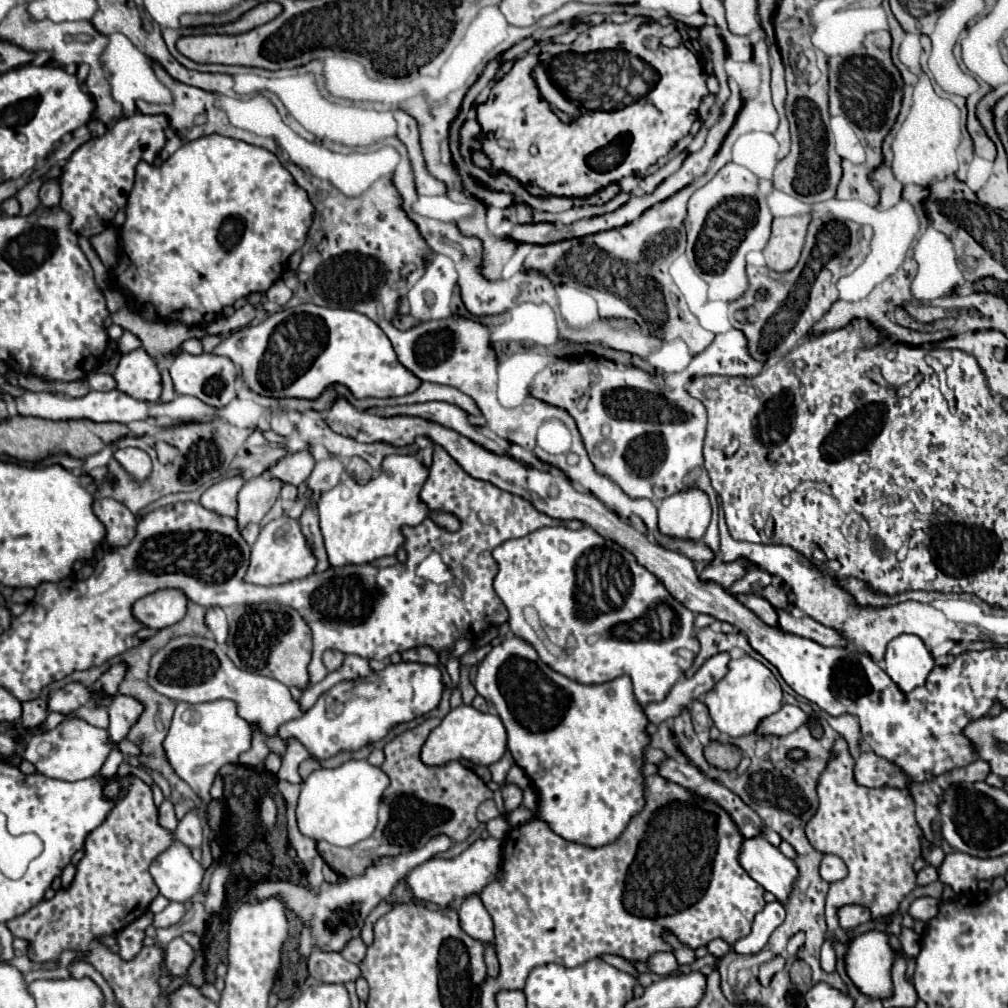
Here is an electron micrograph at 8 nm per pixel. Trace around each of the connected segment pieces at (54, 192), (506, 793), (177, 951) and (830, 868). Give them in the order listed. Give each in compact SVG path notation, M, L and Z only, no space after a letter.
M56 180L44 182L40 188L40 204L46 208L56 208L60 204L60 188Z
M504 786L502 798L504 798L504 810L506 810L506 814L510 814L522 804L522 790L516 786Z
M174 938L168 946L166 946L166 972L170 978L186 978L188 976L188 968L194 962L196 954L194 950L182 940L182 938Z
M826 854L826 856L822 858L822 864L820 864L820 876L822 876L826 882L842 880L842 878L846 878L846 874L848 874L848 868L846 868L846 864L844 864L838 856Z

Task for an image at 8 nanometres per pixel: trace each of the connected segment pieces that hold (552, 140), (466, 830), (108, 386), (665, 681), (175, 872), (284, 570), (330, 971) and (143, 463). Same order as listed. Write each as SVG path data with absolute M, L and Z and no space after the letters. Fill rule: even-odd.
M642 18L632 20L624 28L626 32L620 34L620 40L618 24L592 26L574 40L586 40L584 44L588 44L588 48L584 52L624 48L646 64L642 78L646 78L648 70L656 74L656 80L646 82L648 92L640 96L634 106L630 104L622 110L588 112L588 116L580 116L580 120L564 126L550 110L550 104L540 100L538 88L530 78L532 68L538 64L538 56L526 54L514 62L512 70L492 86L488 100L476 106L482 134L494 134L490 150L482 150L492 160L490 174L504 172L522 186L532 184L542 188L548 196L588 198L624 176L646 176L646 170L690 132L698 104L708 94L706 74L702 72L698 54L692 52L688 44L676 48L666 48L662 44L650 46L652 34L644 34L642 26L634 24L644 26L650 22ZM530 146L538 148L536 156L530 154Z
M428 718L424 720L424 724L406 730L384 746L386 760L382 764L382 770L390 778L390 786L386 788L380 802L376 832L350 848L338 848L328 842L318 842L320 856L330 864L334 872L346 878L360 876L374 858L404 854L422 848L430 838L438 834L446 834L452 842L464 842L480 824L476 818L476 810L484 800L492 798L492 790L484 784L484 780L476 772L464 768L460 762L450 762L442 768L428 768L418 758L424 740L438 726L438 722L438 718Z
M90 374L88 384L92 390L100 390L100 392L108 392L116 388L116 382L110 374Z
M540 528L524 538L506 540L492 556L498 562L494 590L510 612L510 630L514 636L530 642L540 660L552 670L582 684L602 684L618 676L630 676L638 704L646 706L666 698L676 680L692 666L700 650L692 636L694 612L676 602L664 584L640 566L628 550L602 538L592 528ZM580 562L584 566L598 566L586 576L592 588L590 600L582 602L582 612L576 610L576 566ZM526 606L538 612L540 626L550 644L566 648L570 636L576 640L570 654L562 652L556 656L550 652L538 632L526 622Z
M174 840L172 846L152 862L150 874L164 898L188 902L200 890L204 870L200 862L192 858L190 850Z
M282 516L272 520L260 530L258 540L252 546L250 566L244 582L256 584L256 586L278 586L282 582L306 578L306 574L314 572L314 566L316 566L316 558L306 546L306 538L300 532L300 524L288 516Z
M318 948L312 950L308 960L308 972L320 982L354 982L360 978L360 968L342 958L342 954L324 954Z
M126 448L126 450L116 450L114 458L120 462L120 466L128 472L128 476L134 482L144 482L150 472L152 472L152 462L146 452L138 448Z

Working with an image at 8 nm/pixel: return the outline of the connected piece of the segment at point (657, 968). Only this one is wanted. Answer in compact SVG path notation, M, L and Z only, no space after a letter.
M658 952L654 954L648 962L648 968L654 972L654 974L660 974L660 976L666 976L666 974L674 974L680 970L676 958L672 952Z

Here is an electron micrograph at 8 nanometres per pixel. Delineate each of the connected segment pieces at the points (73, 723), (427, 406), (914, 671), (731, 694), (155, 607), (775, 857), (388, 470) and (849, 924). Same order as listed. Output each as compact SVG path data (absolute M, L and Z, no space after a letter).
M68 718L60 726L56 726L54 730L48 730L46 734L28 738L28 744L26 744L26 750L22 752L22 758L32 762L38 768L38 772L46 774L48 778L76 782L76 780L92 778L94 774L100 772L102 764L106 762L106 758L112 750L108 740L110 740L110 736L106 730L90 726L78 718Z
M424 402L424 404L406 404L406 406L394 406L394 408L382 408L376 412L378 416L382 418L388 418L388 416L394 416L394 414L410 414L410 416L418 416L418 418L424 418L424 420L430 420L430 422L436 422L436 424L442 424L450 430L456 430L458 434L482 444L484 448L492 450L492 452L498 452L498 454L504 454L504 450L490 438L486 438L478 428L474 428L470 422L468 422L468 414L458 408L458 406L452 406L452 404L446 404L446 402Z
M902 634L888 644L884 670L902 694L924 686L928 674L934 670L934 658L922 640L914 634Z
M750 656L732 658L726 676L704 696L704 704L710 710L714 726L728 736L744 736L756 730L756 724L782 706L782 688L776 676L758 660Z
M158 590L134 602L134 618L152 630L176 624L186 614L186 596L180 590Z
M762 836L746 838L742 840L738 862L764 890L772 892L780 902L788 900L798 868L794 860L786 858L776 846L766 842Z
M394 454L384 458L380 476L372 478L366 486L358 486L348 478L324 492L318 500L318 514L330 564L370 564L378 558L394 556L406 542L402 526L418 526L428 516L428 508L418 496L426 478L428 468L416 456Z
M842 906L838 908L838 920L840 920L840 928L842 930L850 930L856 928L858 924L864 924L872 918L870 910L866 910L866 906Z

